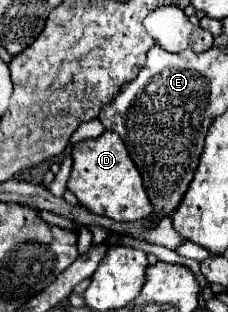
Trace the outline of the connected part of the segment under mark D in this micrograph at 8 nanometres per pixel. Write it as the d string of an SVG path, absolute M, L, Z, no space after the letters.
M105 131L97 139L87 139L73 145L71 157L73 157L73 167L71 167L71 177L67 181L67 189L75 193L75 197L83 207L87 207L95 215L101 217L105 215L121 223L149 219L149 215L153 213L153 205L143 187L141 173L131 161L121 137L117 137L111 131Z

